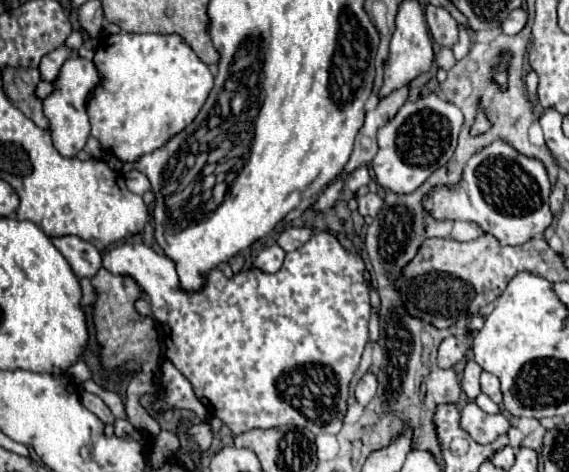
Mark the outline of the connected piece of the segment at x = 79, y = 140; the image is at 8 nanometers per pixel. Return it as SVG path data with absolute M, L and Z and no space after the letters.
M76 55L76 57L70 57L62 65L62 71L56 79L56 91L44 99L44 115L50 121L52 141L62 157L72 159L86 145L86 139L90 135L90 123L88 123L88 115L86 115L86 95L90 89L94 89L98 85L98 81L100 81L100 77L98 77L98 69L96 69L94 61L88 61L88 59Z

